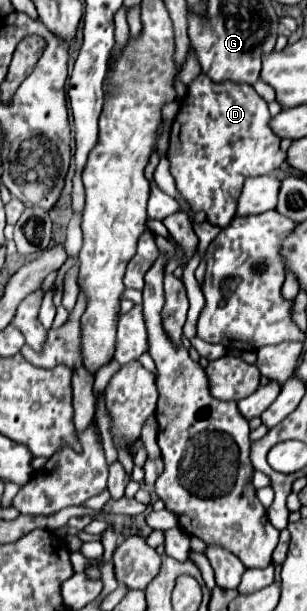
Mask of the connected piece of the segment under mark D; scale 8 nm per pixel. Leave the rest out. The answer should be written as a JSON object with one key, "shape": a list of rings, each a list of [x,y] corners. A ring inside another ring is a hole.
{"shape":[[[205,74],[195,78],[195,82],[189,86],[181,110],[171,126],[167,160],[171,162],[171,176],[175,178],[175,186],[181,192],[183,200],[193,212],[205,212],[209,224],[221,228],[229,226],[235,216],[237,198],[241,194],[245,178],[269,174],[287,160],[287,154],[279,148],[281,138],[271,132],[269,122],[271,116],[267,110],[267,102],[253,90],[253,86],[233,82],[213,84]]]}

